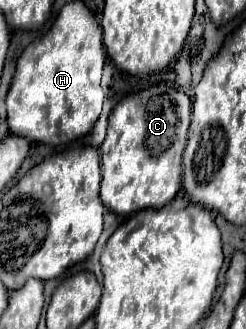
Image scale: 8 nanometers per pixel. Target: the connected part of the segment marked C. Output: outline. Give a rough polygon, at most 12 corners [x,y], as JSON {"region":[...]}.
{"region":[[157,84],[109,114],[101,202],[131,216],[181,188],[191,98]]}

